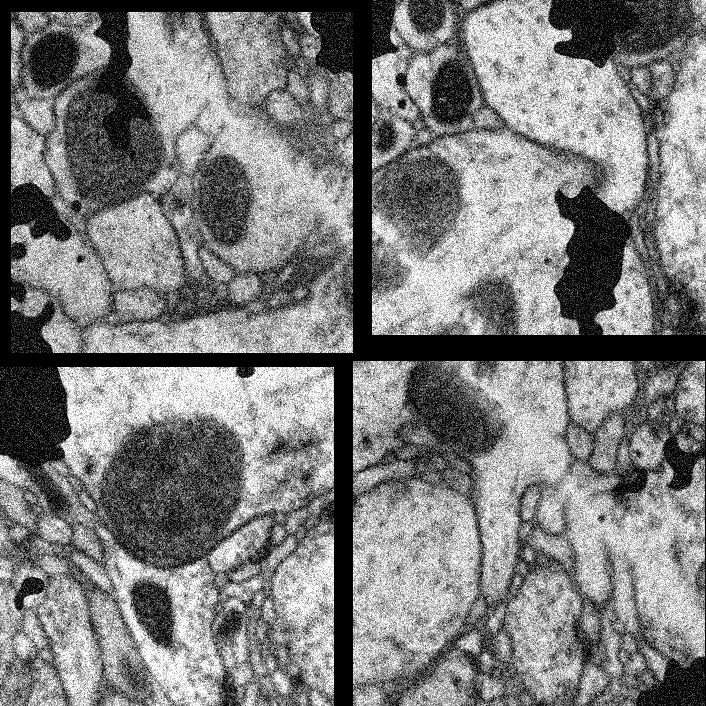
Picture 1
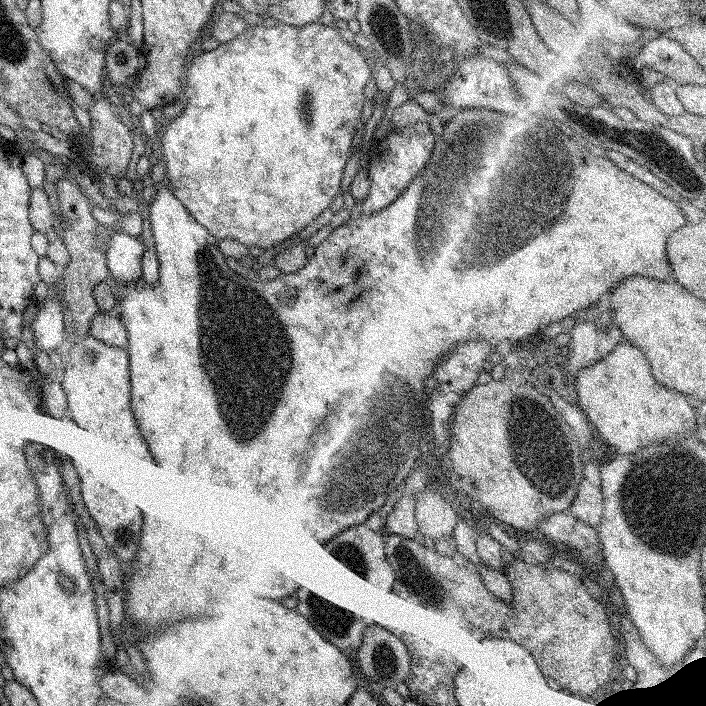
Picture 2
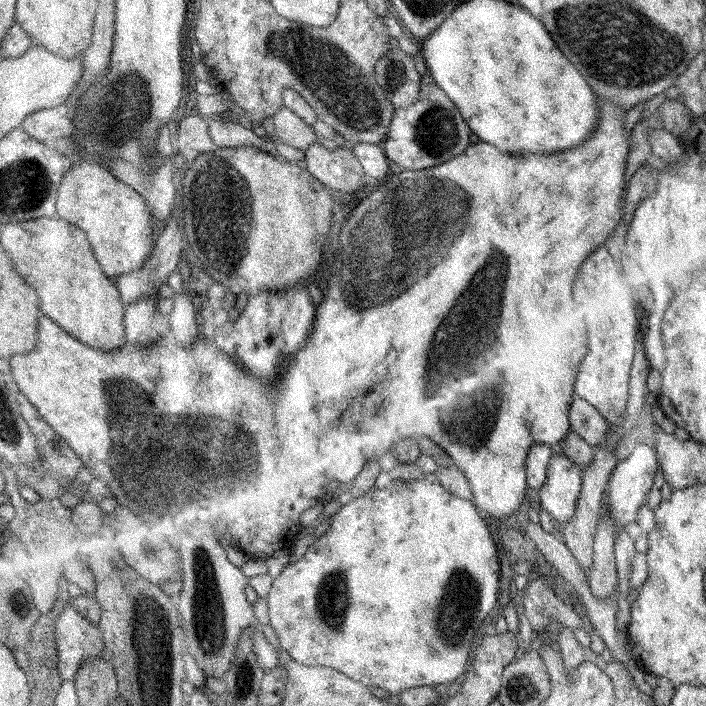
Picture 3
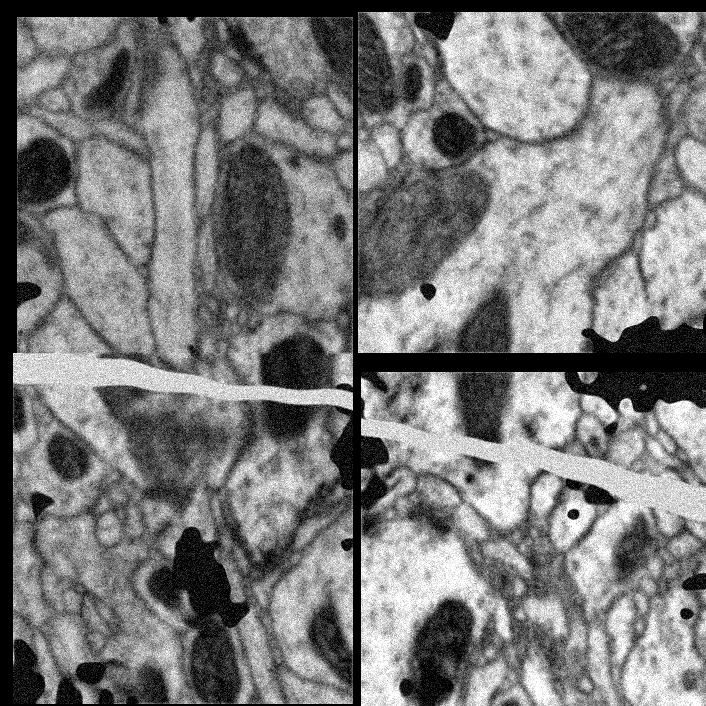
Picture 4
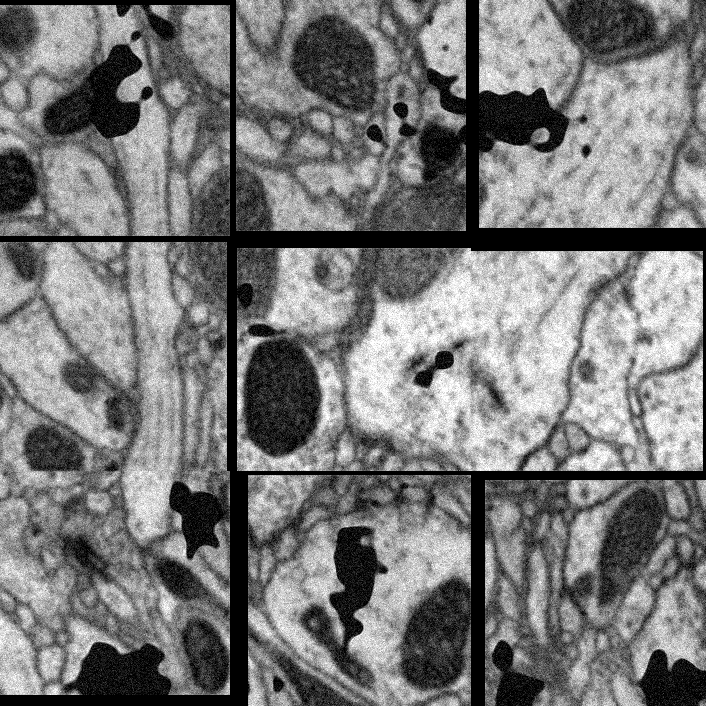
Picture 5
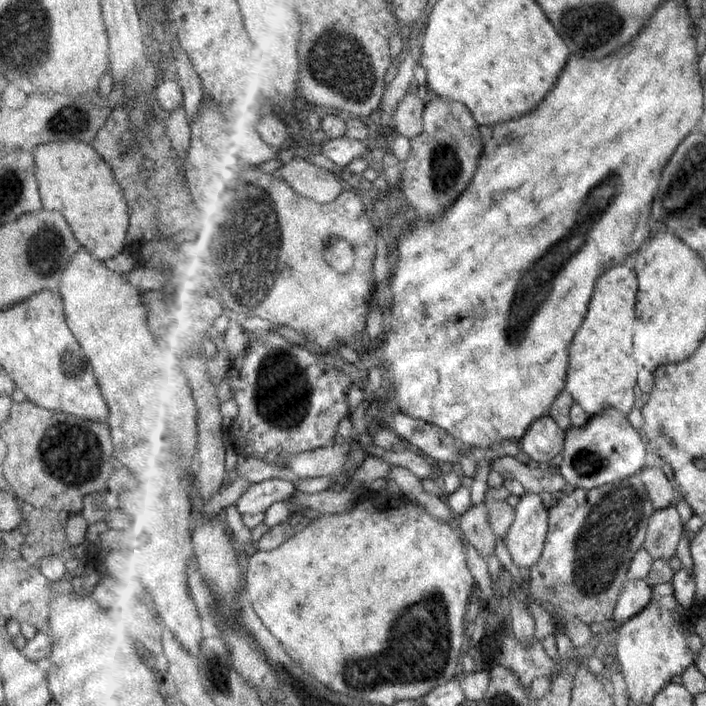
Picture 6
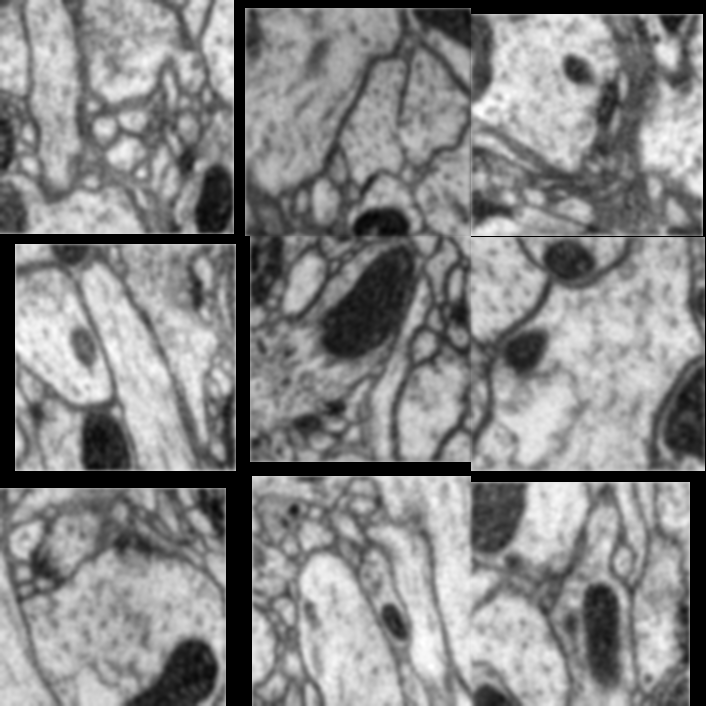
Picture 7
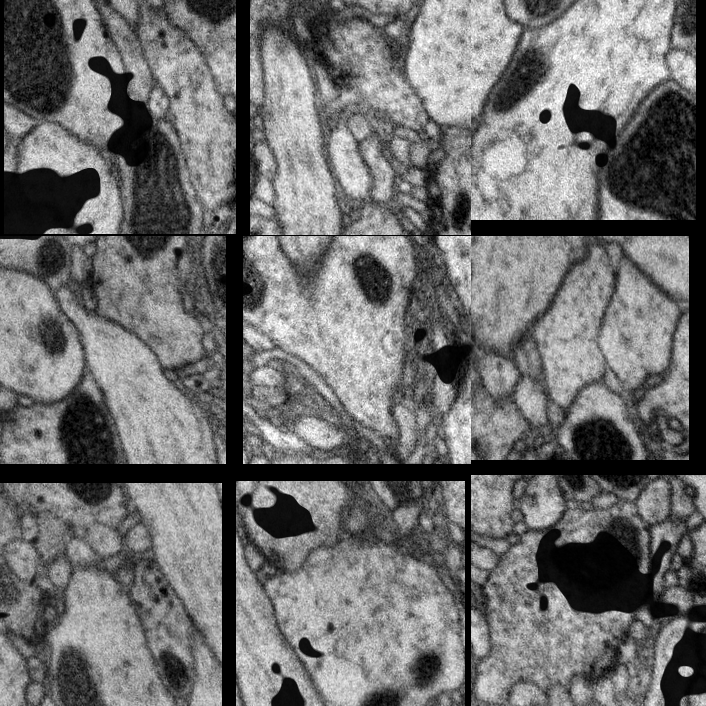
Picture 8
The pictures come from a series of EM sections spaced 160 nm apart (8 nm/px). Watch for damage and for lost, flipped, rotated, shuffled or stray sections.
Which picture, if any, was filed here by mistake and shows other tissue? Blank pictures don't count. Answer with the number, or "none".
none

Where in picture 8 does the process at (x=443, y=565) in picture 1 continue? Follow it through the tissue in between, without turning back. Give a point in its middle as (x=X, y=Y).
(x=379, y=629)

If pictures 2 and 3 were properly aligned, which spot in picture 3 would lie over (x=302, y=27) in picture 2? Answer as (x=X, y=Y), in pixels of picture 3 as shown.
(x=319, y=669)

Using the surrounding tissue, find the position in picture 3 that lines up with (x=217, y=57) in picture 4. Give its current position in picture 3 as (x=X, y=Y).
(x=188, y=93)

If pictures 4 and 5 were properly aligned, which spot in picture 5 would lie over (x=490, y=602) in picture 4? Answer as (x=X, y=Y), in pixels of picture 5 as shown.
(x=500, y=575)

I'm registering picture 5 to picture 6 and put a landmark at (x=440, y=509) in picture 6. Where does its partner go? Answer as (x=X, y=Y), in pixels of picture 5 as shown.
(x=450, y=519)

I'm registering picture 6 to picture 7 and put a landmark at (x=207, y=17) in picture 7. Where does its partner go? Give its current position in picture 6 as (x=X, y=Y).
(x=425, y=29)

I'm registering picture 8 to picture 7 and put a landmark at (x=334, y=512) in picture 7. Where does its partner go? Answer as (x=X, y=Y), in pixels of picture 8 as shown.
(x=102, y=546)

